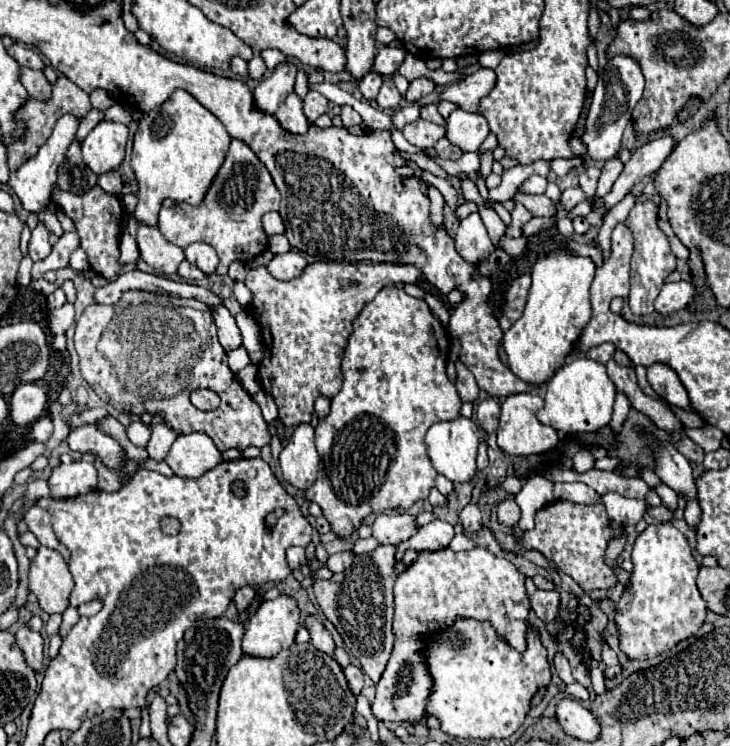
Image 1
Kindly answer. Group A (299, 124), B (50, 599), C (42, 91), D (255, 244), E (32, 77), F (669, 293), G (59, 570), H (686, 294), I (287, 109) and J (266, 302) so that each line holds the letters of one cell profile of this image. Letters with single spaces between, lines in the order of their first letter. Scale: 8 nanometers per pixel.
A I
B G
C E
D
F H
J

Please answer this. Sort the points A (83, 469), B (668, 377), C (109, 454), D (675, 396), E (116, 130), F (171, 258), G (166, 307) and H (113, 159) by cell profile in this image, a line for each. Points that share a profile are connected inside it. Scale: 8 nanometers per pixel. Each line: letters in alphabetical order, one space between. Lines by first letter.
A
B D
C
E H
F
G

